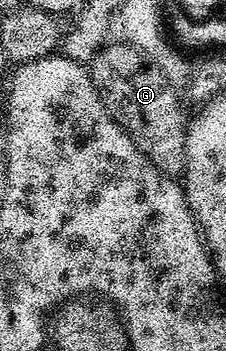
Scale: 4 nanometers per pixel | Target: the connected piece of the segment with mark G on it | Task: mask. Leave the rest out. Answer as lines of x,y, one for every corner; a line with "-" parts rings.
118,41
115,47
110,46
103,46
88,65
90,80
106,112
160,173
185,176
188,114
178,100
179,88
172,86
166,74
129,43

